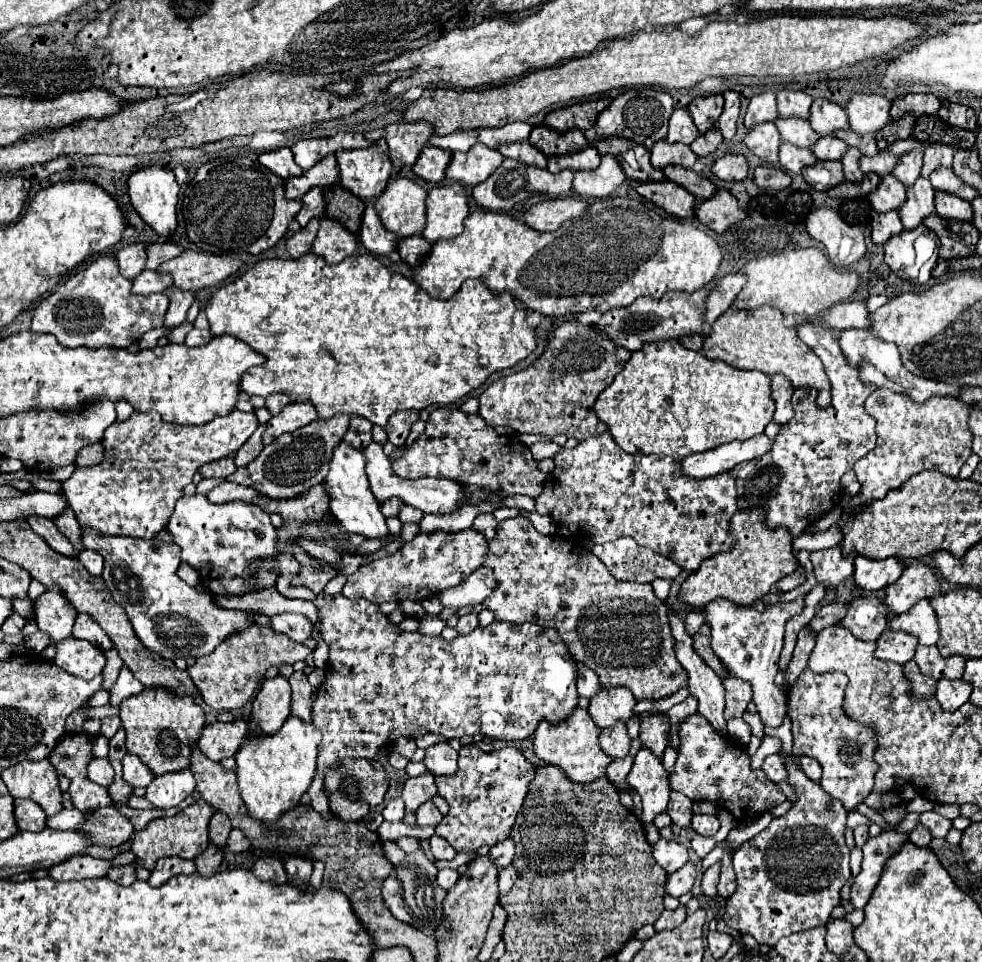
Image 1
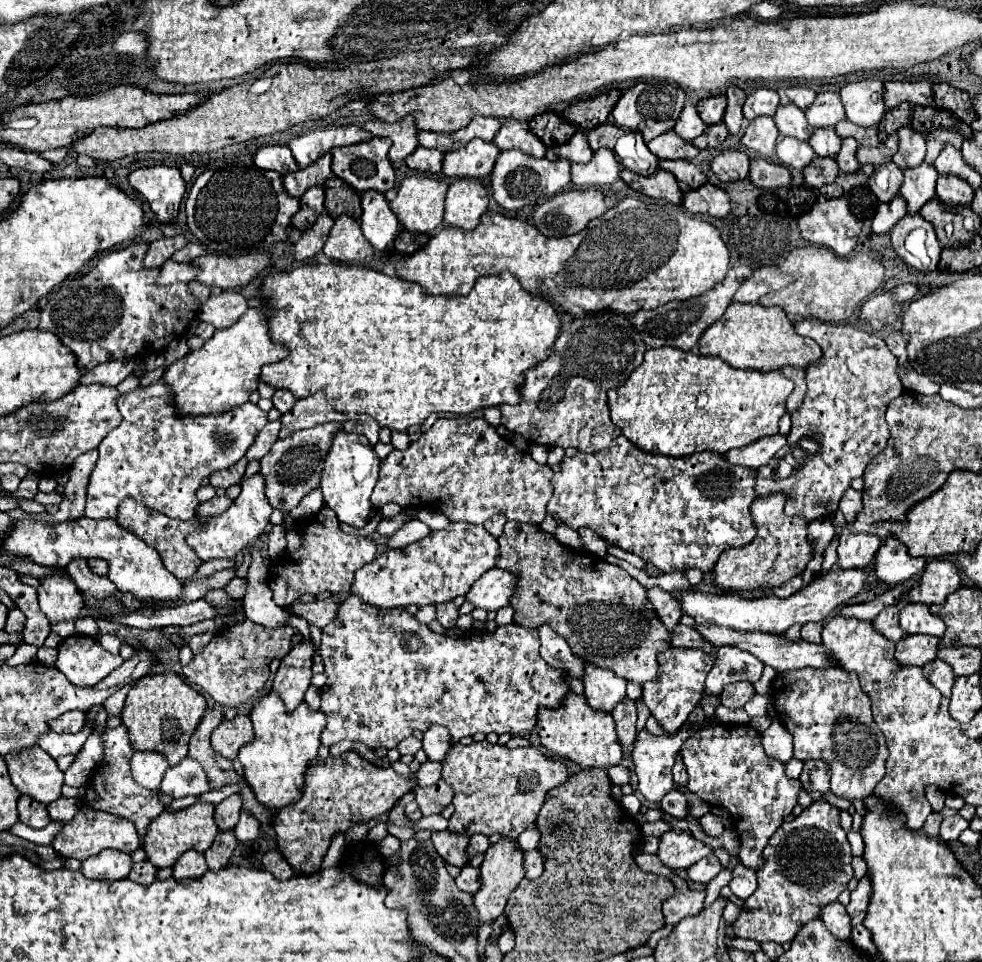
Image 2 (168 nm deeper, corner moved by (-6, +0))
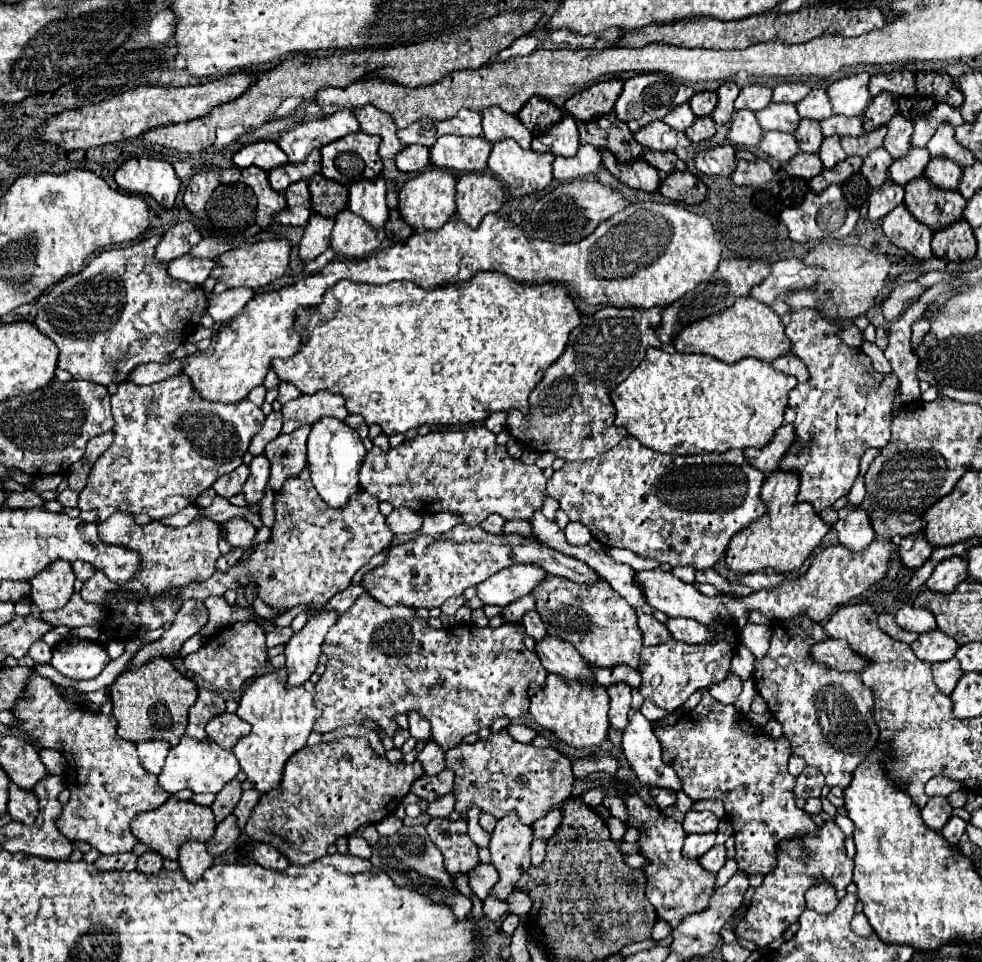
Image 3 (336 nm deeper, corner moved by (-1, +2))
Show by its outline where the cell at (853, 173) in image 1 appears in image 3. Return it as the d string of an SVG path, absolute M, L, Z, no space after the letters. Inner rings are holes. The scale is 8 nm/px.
M838 135L824 137L824 141L822 141L822 145L820 145L820 151L818 151L818 157L820 157L824 169L832 169L838 161L846 159L844 149L840 147L840 137L838 137Z

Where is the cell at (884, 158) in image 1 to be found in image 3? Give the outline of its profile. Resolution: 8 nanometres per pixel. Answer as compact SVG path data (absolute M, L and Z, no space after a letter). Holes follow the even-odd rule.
M878 127L878 129L874 129L872 133L862 133L862 135L858 135L858 137L842 137L840 143L842 143L842 149L844 149L848 155L866 157L866 153L870 153L872 149L882 147L884 135L886 135L886 129L884 129L884 127Z

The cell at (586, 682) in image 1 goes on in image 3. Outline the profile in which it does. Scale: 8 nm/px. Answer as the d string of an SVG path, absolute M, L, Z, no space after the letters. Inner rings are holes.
M526 611L524 617L522 617L522 625L526 629L526 633L532 637L532 639L542 639L546 635L546 629L542 625L542 619L538 615L538 611Z

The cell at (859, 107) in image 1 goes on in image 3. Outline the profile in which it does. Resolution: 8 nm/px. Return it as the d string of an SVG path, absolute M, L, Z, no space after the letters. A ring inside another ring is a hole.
M856 73L842 77L834 81L826 91L832 103L834 113L846 115L846 117L862 117L866 105L870 103L870 93L868 93L868 73Z

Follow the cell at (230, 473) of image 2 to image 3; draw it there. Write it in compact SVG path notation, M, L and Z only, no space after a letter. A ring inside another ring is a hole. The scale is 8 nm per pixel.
M240 465L238 469L234 469L234 473L228 473L226 477L220 477L216 483L214 483L214 491L216 495L224 497L224 499L230 499L232 495L238 495L242 491L242 485L246 483L250 475L250 469L248 465Z

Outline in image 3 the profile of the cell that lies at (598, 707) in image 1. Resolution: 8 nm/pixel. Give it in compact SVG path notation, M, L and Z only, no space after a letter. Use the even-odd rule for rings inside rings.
M546 635L534 645L544 669L548 673L558 673L564 679L594 679L582 655L566 641Z

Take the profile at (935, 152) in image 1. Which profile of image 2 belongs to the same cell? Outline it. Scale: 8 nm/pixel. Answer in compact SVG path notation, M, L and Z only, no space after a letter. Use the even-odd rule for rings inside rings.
M935 129L927 135L927 157L925 157L925 161L929 165L933 165L937 155L943 151L943 147L953 145L955 149L961 149L961 143L963 143L961 133L947 131L947 129Z

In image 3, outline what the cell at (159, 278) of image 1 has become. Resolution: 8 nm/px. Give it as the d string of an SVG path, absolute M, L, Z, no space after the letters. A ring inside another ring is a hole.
M182 255L168 263L168 271L170 271L170 277L174 279L180 279L192 285L202 285L210 277L216 265L218 263L212 259L198 259L194 255Z

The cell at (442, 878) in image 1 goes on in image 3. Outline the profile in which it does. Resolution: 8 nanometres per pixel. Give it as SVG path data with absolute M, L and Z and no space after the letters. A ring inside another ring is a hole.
M478 865L478 869L474 869L474 873L468 875L470 877L470 889L484 901L494 885L498 883L498 871L494 865Z

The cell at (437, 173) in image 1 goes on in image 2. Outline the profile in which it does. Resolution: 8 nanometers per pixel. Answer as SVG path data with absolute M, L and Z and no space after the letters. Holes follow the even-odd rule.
M419 147L419 151L411 153L405 159L409 169L415 171L423 171L423 173L431 173L431 175L439 175L443 169L443 153L439 149L425 149Z

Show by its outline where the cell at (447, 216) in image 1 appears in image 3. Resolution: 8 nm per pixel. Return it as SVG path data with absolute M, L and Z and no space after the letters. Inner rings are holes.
M462 173L456 185L456 215L470 227L478 227L484 215L498 213L508 201L504 185L488 173Z

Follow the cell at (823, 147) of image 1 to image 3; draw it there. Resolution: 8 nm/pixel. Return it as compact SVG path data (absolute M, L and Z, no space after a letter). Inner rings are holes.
M802 119L798 129L794 131L794 137L796 137L800 151L804 151L804 153L818 153L818 145L824 139L820 123L814 119Z

